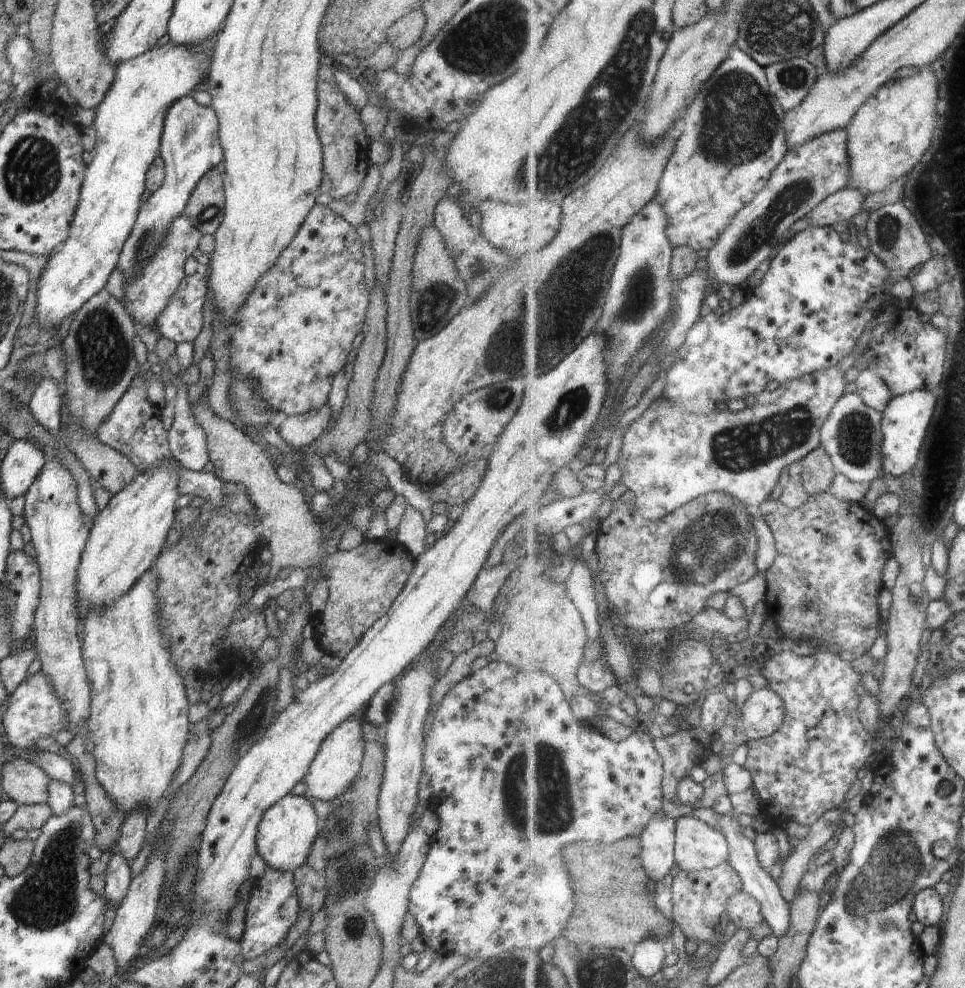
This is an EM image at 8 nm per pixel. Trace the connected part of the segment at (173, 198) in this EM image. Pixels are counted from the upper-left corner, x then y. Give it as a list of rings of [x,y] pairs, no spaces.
[[[191,96],[182,97],[168,109],[159,156],[165,164],[165,177],[139,210],[135,225],[121,250],[117,267],[124,274],[123,286],[129,283],[155,254],[157,244],[165,237],[168,226],[185,208],[198,181],[223,161],[219,122],[214,109],[198,104]]]

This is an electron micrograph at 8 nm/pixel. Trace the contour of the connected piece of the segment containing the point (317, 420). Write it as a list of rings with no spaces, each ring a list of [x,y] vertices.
[[[326,402],[313,411],[285,416],[283,421],[277,424],[277,431],[290,448],[298,451],[311,445],[328,429],[330,420],[332,420],[332,409]]]

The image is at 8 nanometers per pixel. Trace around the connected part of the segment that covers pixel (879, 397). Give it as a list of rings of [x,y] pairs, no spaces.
[[[870,368],[860,372],[856,385],[856,392],[863,396],[868,406],[883,413],[892,402],[892,399],[896,398],[896,396],[893,396],[892,389],[888,386],[888,383]]]

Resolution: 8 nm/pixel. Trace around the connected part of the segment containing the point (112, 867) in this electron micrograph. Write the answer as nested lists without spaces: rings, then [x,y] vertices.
[[[118,849],[115,850],[109,861],[104,880],[105,890],[102,897],[105,901],[112,903],[114,910],[118,910],[128,894],[132,880],[130,863],[119,853]]]

